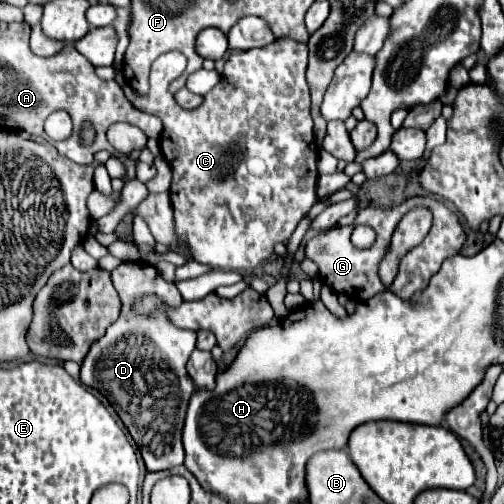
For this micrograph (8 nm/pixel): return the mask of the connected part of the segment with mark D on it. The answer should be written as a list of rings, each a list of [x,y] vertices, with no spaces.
[[[121,262],[111,272],[115,290],[121,298],[121,316],[111,324],[101,340],[93,344],[89,356],[81,364],[81,382],[105,394],[129,434],[137,442],[149,472],[167,470],[183,464],[183,422],[189,398],[195,388],[189,380],[185,364],[195,350],[195,332],[171,326],[163,316],[141,318],[133,314],[133,300],[145,292],[163,298],[165,304],[177,306],[183,302],[175,284],[169,284],[159,272],[143,262]]]

